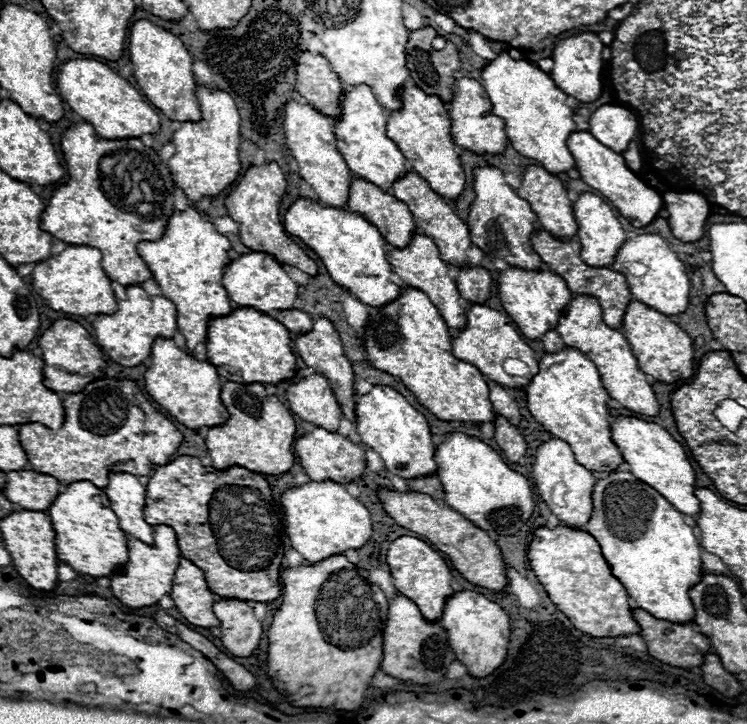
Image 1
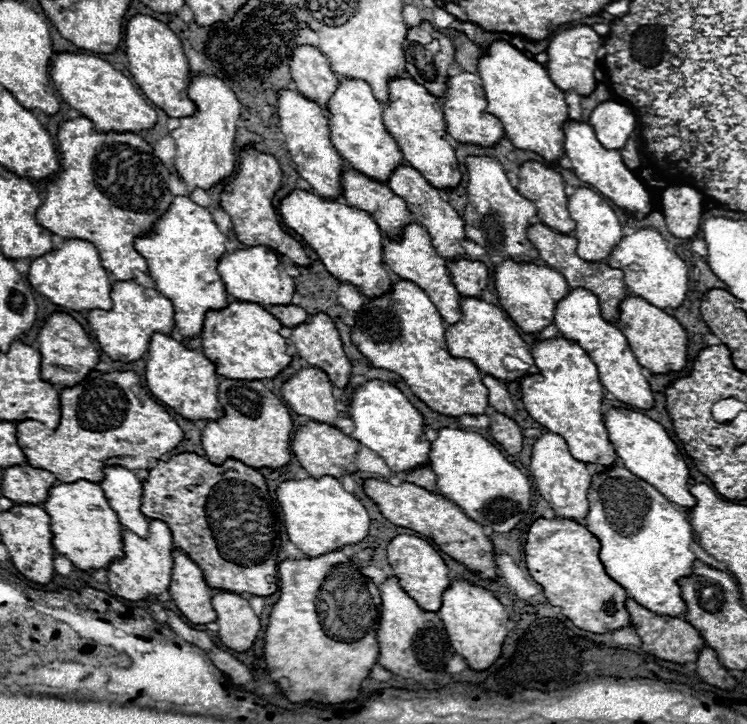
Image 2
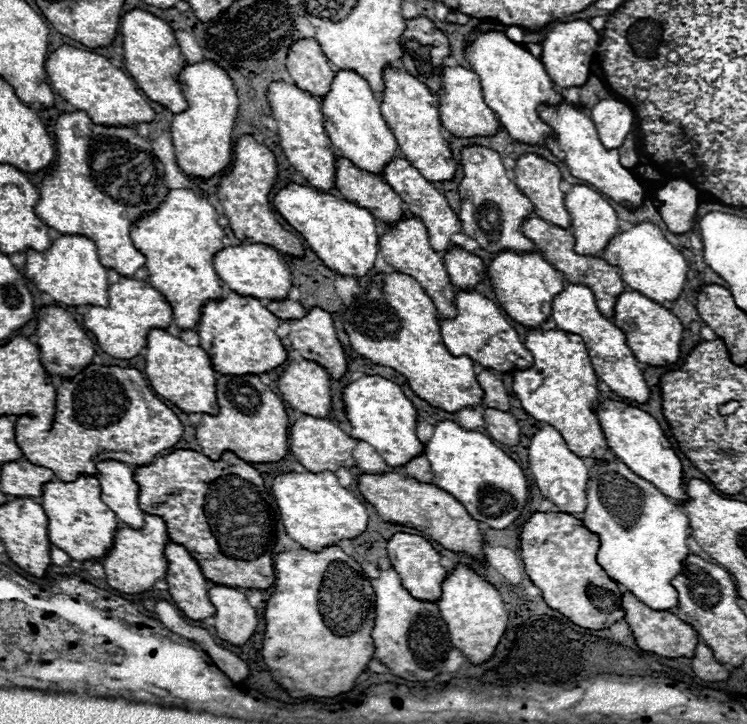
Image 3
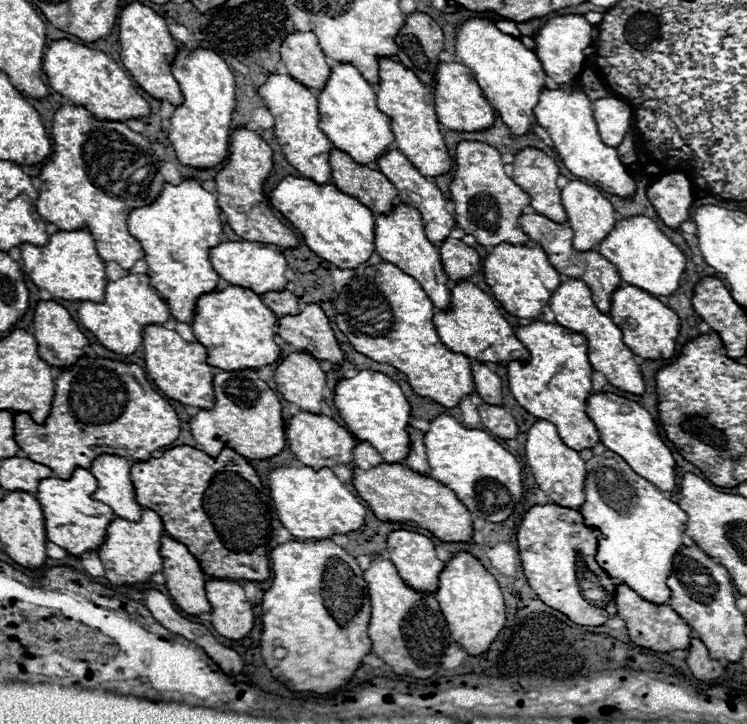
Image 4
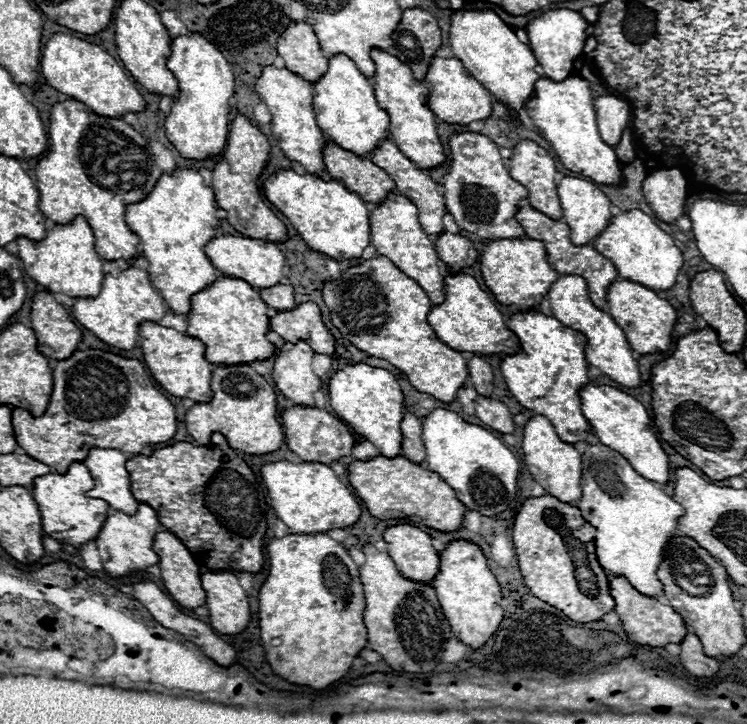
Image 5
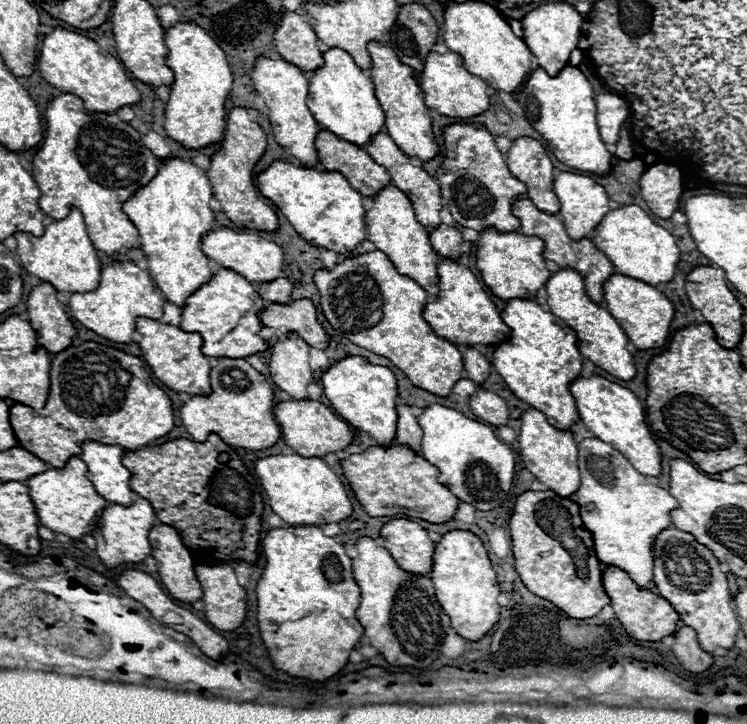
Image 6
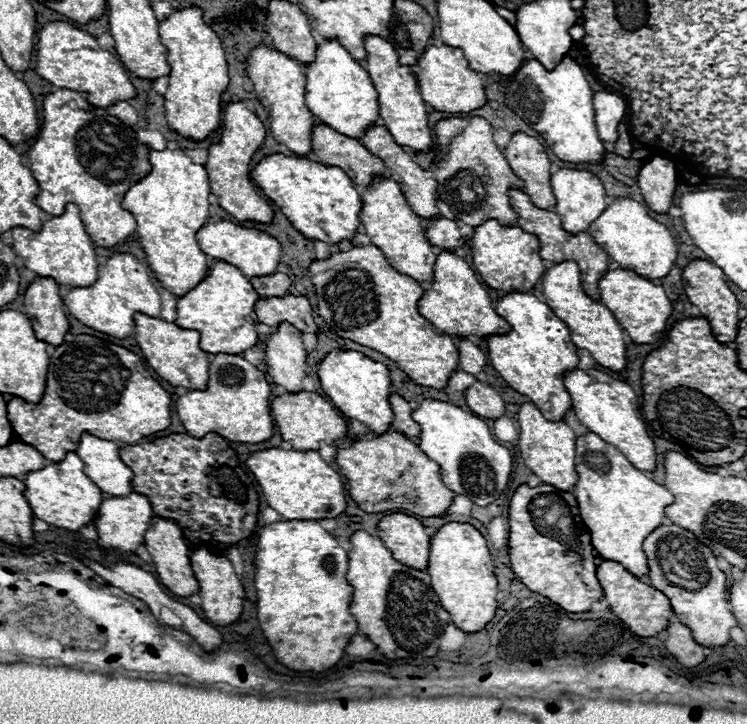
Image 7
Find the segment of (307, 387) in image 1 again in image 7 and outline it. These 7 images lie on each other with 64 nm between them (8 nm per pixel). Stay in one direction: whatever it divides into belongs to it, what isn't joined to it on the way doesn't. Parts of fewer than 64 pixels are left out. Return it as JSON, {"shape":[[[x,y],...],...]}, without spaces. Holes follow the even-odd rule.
{"shape":[[[282,322],[266,338],[266,366],[268,376],[286,390],[298,392],[306,374],[306,350],[298,336],[298,330]]]}

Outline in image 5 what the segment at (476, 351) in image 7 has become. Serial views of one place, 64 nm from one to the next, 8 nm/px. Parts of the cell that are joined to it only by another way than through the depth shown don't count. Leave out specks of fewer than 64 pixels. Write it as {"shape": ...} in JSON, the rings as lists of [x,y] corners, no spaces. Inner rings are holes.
{"shape":[[[472,354],[468,358],[468,382],[476,388],[478,394],[482,396],[492,396],[494,392],[494,386],[492,386],[492,368],[486,360],[482,360],[480,356]]]}

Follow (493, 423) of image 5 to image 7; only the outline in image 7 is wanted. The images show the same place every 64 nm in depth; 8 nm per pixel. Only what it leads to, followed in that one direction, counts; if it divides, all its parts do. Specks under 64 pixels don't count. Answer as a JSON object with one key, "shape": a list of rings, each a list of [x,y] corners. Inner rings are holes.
{"shape":[[[476,380],[466,392],[466,404],[480,416],[484,418],[498,418],[504,414],[504,402],[502,398],[498,396],[498,392],[490,386],[490,384],[484,384],[480,380]]]}

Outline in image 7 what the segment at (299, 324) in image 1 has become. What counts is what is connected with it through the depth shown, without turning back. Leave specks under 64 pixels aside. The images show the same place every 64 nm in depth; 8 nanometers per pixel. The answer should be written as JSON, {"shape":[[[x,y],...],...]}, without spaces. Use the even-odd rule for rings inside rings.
{"shape":[[[274,272],[268,276],[254,276],[250,284],[258,292],[258,296],[284,296],[290,288],[290,278],[282,272]]]}

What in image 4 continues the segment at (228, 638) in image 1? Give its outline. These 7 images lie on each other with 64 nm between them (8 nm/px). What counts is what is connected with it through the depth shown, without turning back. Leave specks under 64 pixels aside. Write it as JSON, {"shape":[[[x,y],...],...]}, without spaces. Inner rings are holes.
{"shape":[[[206,580],[206,598],[212,606],[212,626],[220,636],[240,640],[252,630],[252,604],[236,580]]]}

